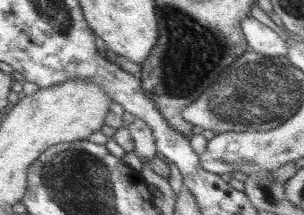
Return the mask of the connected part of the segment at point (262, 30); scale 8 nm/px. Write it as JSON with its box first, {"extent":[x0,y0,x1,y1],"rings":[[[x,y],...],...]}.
{"extent":[241,17,287,57],"rings":[[[249,17],[241,21],[241,31],[249,51],[266,57],[287,57],[286,39],[281,33]]]}

